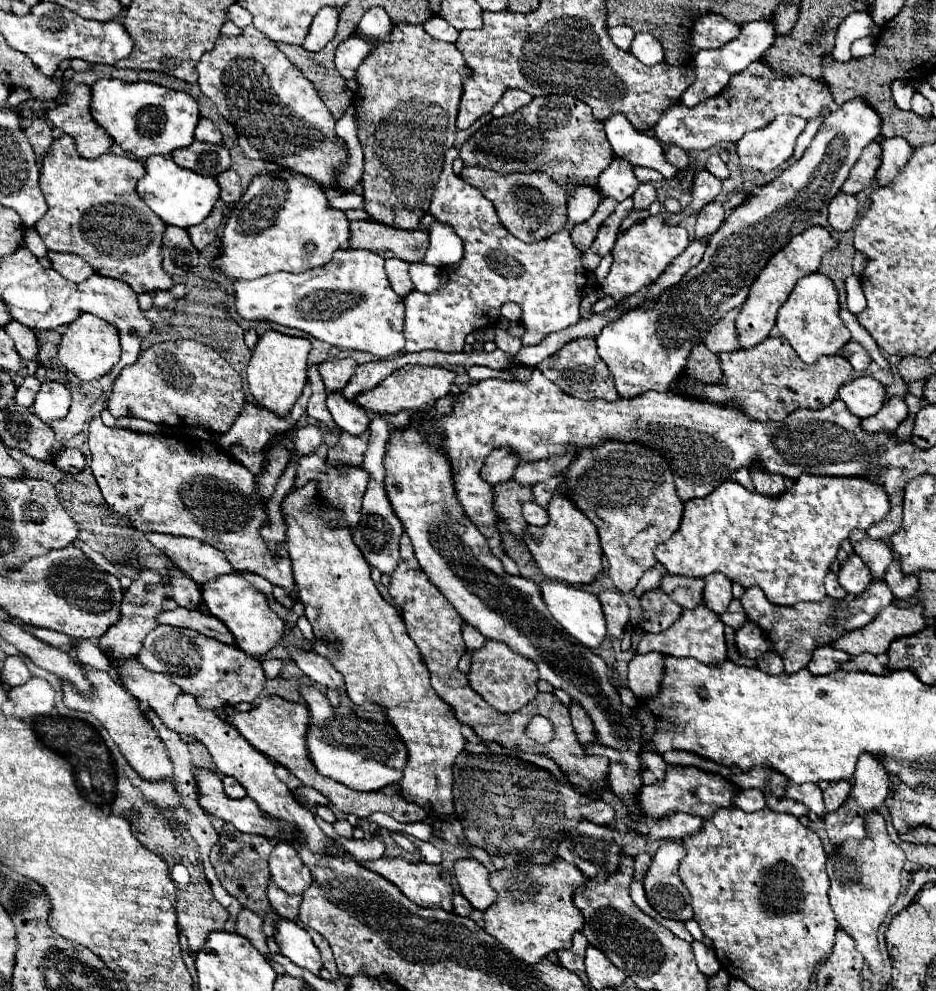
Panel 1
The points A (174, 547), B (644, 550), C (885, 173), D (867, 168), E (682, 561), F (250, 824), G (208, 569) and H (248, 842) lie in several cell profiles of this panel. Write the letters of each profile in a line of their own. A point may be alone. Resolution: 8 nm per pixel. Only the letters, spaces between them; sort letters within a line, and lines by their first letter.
A G
B
C
D
E
F
H

